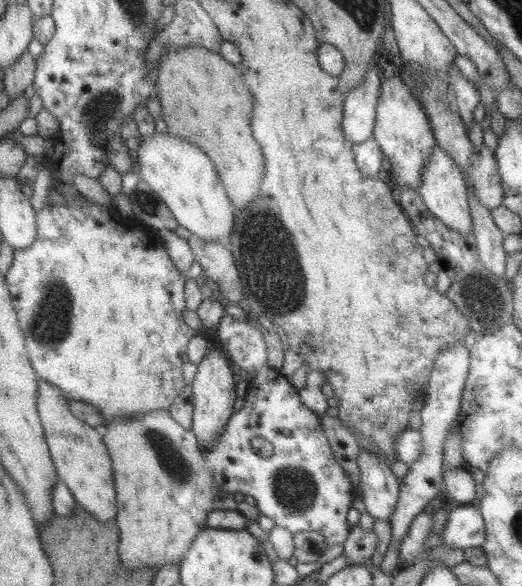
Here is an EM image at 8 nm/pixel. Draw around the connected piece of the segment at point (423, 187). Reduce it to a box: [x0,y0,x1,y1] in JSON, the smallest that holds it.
[417,145,472,235]

